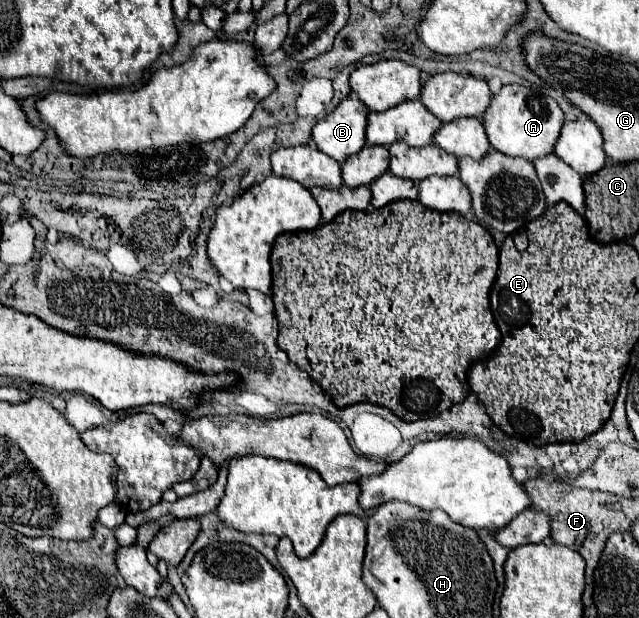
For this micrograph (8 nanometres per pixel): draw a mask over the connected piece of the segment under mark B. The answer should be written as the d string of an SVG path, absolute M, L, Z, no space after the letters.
M358 97L342 99L332 113L312 127L316 147L338 163L358 153L366 145L366 113L368 109Z

